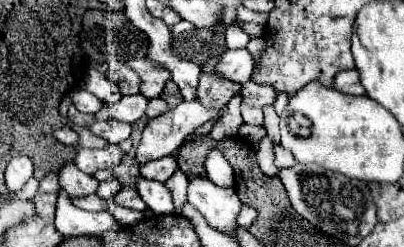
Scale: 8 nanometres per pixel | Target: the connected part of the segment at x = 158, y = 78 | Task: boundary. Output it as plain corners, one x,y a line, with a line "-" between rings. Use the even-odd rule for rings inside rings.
129,60
125,62
131,70
137,72
139,80
141,80
141,94
151,98
157,98
165,86
165,82
169,80
169,72
163,68
155,68
151,62
147,60

